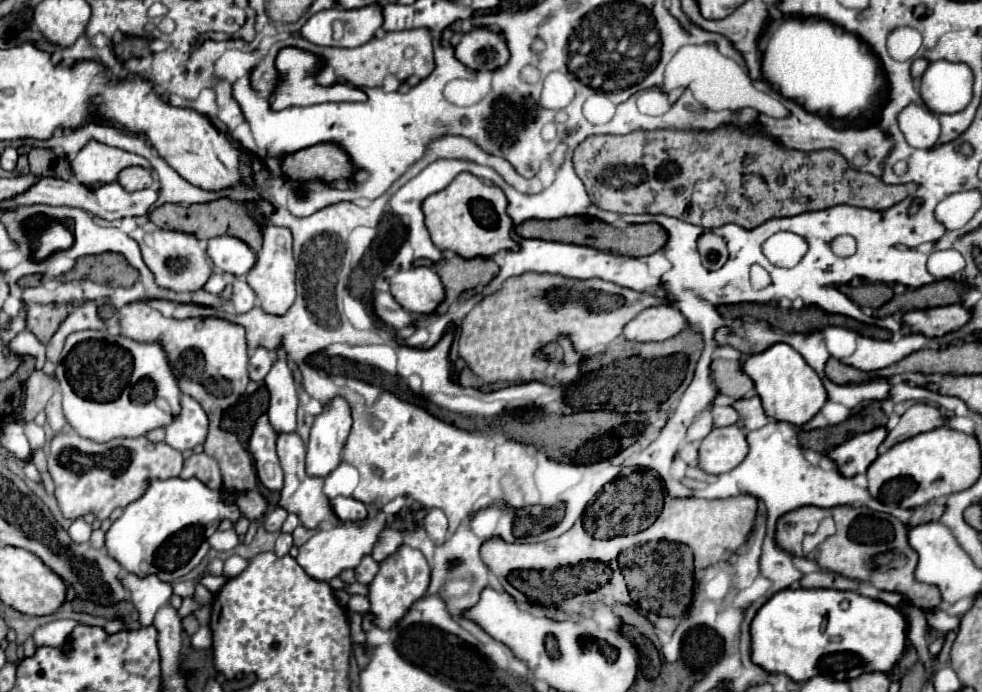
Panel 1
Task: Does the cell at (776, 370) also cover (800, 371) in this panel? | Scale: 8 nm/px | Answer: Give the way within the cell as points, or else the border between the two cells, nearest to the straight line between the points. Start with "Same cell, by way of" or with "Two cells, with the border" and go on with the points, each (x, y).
Same cell, by way of (788, 370)

